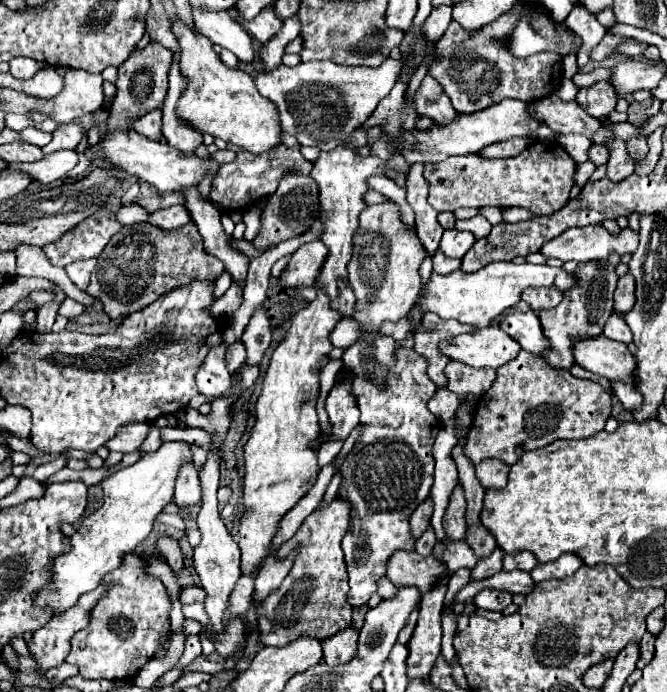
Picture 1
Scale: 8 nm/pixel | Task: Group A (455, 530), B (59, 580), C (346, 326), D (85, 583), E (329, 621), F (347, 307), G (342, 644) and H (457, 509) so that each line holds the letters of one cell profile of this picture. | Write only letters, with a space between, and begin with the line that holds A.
A H
B D
C
E
F
G

